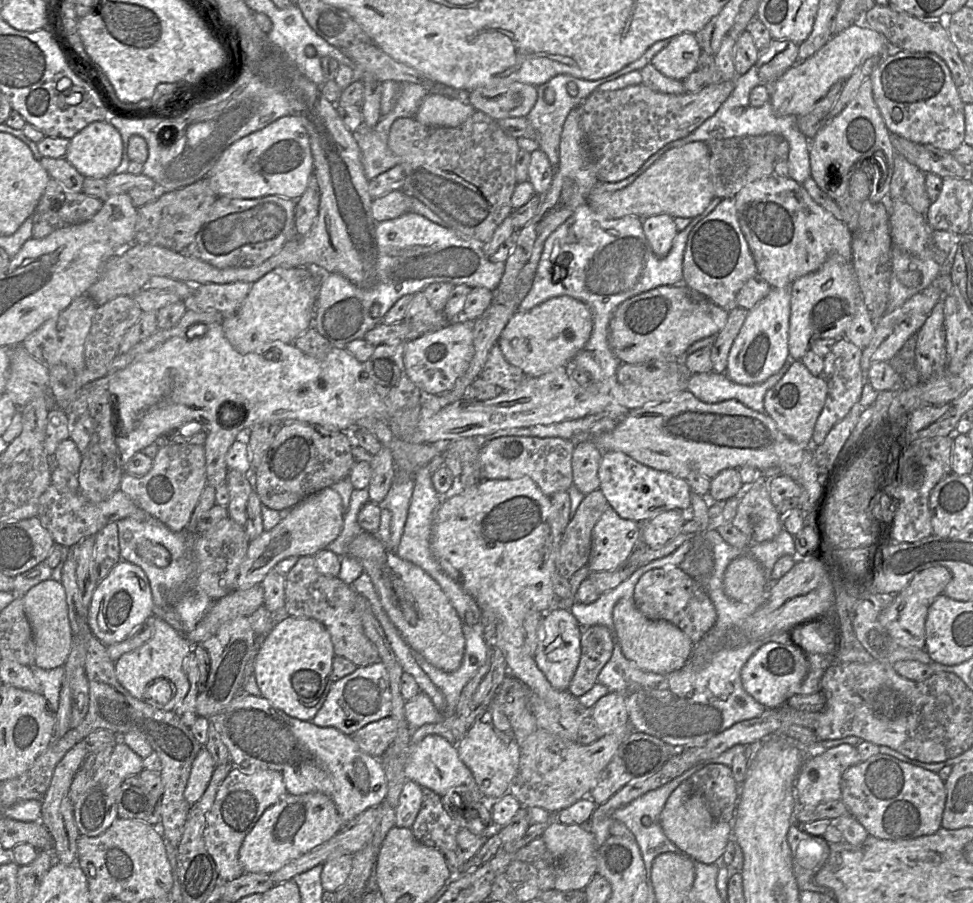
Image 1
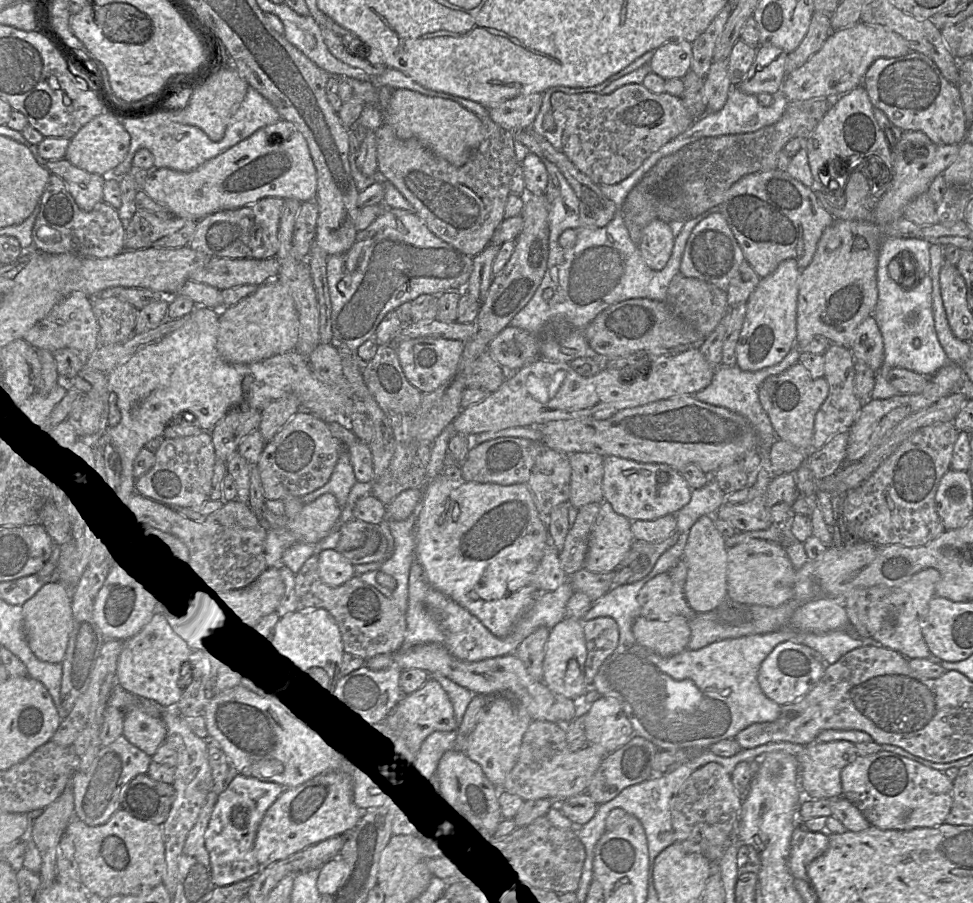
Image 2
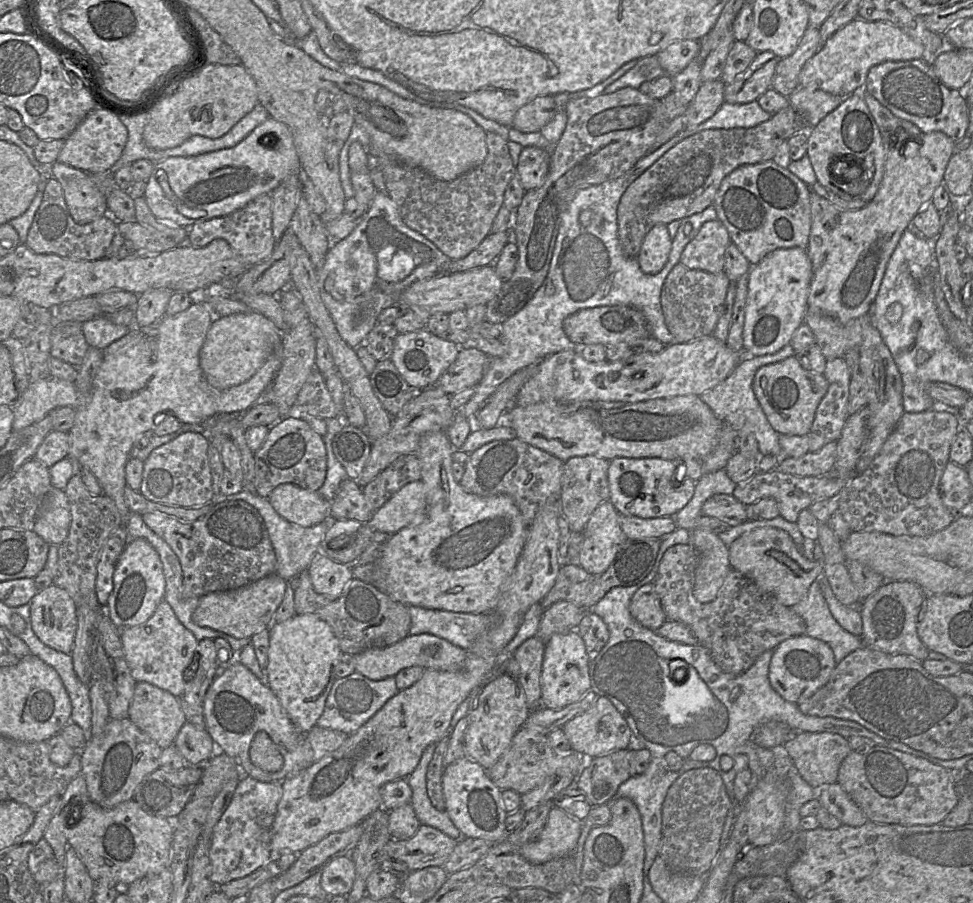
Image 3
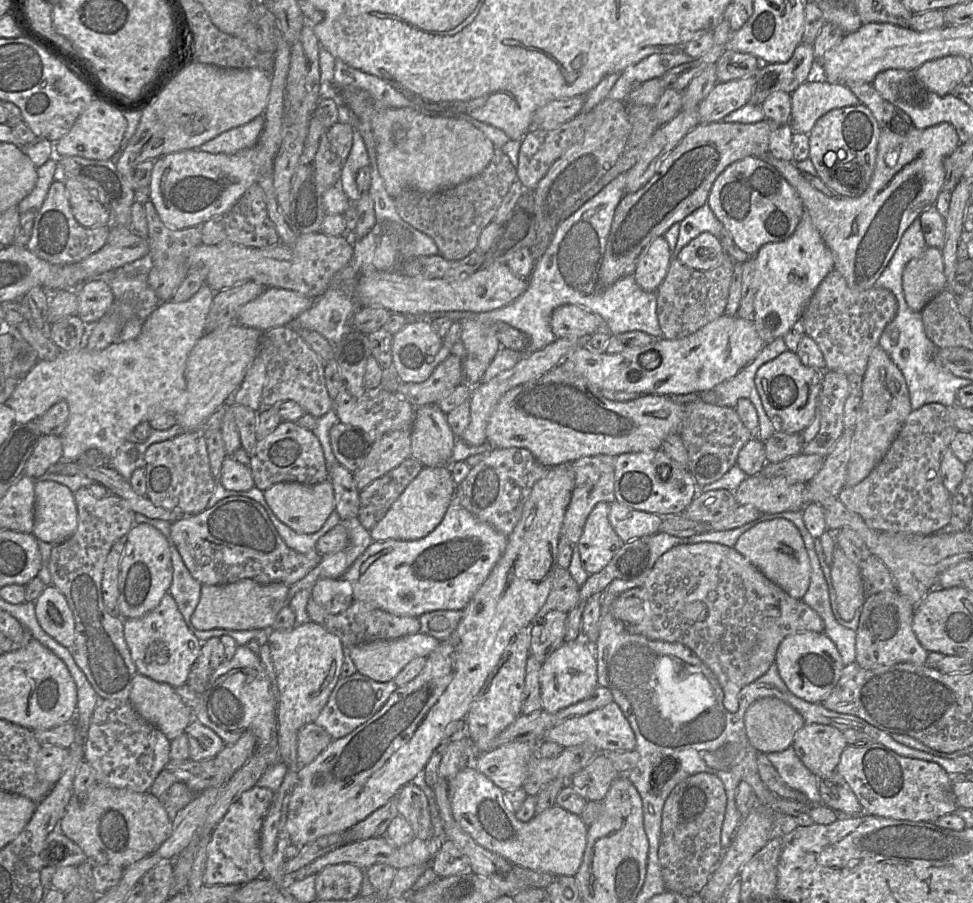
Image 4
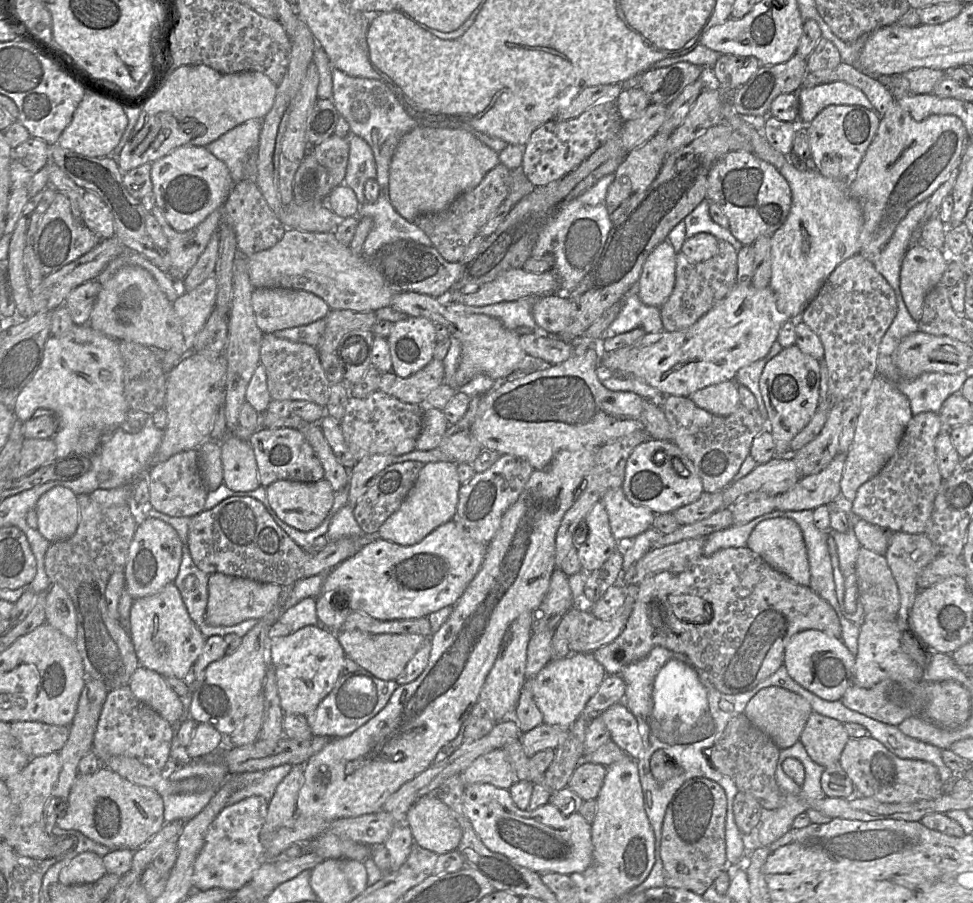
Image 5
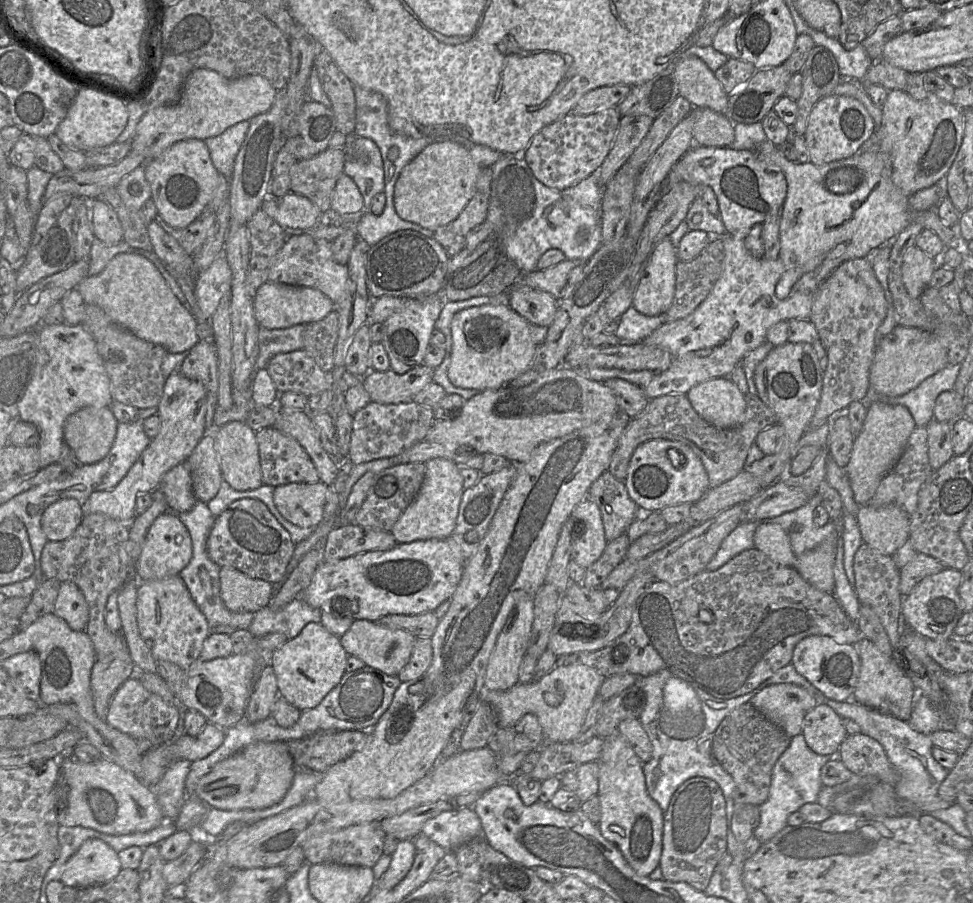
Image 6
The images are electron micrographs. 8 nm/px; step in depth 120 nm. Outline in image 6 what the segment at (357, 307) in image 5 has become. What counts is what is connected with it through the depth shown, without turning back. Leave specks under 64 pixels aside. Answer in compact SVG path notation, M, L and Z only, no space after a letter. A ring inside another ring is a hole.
M303 232L288 235L283 247L273 259L268 282L279 282L293 286L318 289L330 298L335 305L348 297L349 273L347 265L338 263L332 253L332 242Z

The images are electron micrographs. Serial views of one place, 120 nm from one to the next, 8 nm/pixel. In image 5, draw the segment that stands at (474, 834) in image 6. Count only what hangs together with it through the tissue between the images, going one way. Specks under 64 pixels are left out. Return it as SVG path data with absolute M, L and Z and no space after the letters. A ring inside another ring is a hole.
M436 794L420 798L407 812L405 823L412 831L414 843L437 855L457 850L462 830L451 809Z

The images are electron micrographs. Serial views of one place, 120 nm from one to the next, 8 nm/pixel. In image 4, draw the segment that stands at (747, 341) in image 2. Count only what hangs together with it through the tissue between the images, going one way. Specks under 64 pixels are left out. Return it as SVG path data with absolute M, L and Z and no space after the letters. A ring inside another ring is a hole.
M804 210L793 234L784 241L767 243L754 259L754 324L766 345L782 338L802 315L824 278L834 269L833 255Z

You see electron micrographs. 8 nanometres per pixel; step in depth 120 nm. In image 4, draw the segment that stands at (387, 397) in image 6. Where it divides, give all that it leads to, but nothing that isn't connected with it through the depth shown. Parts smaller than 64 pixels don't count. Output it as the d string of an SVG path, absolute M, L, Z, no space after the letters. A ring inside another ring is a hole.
M450 354L435 367L424 382L401 382L398 395L415 408L427 404L437 404L463 381L462 359L457 355Z

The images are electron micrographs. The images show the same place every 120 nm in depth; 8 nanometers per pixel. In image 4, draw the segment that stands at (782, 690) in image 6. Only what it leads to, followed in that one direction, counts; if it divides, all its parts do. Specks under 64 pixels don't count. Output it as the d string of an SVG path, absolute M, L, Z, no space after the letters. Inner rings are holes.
M765 697L748 707L744 724L750 744L758 752L766 754L792 746L796 733L806 723L789 704L774 697Z

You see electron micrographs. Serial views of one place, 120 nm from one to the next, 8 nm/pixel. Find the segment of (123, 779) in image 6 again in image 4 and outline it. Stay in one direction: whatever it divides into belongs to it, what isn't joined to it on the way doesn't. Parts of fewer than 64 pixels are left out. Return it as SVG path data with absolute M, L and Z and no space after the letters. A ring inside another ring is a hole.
M95 783L86 795L72 795L62 819L60 831L76 843L93 865L114 865L123 869L157 850L172 831L172 820L164 806L163 800L149 792L135 792Z

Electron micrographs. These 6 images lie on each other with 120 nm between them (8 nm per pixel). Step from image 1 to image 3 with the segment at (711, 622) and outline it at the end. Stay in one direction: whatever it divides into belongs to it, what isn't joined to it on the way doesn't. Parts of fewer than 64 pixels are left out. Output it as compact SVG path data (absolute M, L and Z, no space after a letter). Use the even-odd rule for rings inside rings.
M652 582L640 587L634 593L629 611L639 624L653 631L667 620Z

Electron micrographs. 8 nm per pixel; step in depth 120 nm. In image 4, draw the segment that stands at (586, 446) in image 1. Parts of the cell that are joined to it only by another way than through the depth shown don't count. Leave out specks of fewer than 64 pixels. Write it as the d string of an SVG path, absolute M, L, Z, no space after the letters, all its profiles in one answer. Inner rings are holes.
M609 455L582 457L571 463L575 476L574 487L565 511L561 536L566 538L572 545L576 545L579 541L585 522L595 505L599 502L605 502L610 505L615 501L614 465L615 457Z

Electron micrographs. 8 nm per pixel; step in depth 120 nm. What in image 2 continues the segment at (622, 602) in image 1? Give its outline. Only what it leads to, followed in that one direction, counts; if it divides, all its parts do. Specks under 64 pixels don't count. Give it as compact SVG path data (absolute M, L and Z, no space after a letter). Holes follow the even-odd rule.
M639 616L633 623L632 633L639 645L662 657L684 651L690 639L688 620L681 616L666 621Z

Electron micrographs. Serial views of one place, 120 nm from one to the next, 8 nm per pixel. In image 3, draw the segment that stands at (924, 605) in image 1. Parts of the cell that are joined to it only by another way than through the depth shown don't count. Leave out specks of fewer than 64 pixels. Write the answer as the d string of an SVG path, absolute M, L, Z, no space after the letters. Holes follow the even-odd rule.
M885 580L884 584L863 600L859 606L863 626L861 635L863 646L889 654L904 654L920 662L926 660L929 650L917 634L918 615L925 598L926 593L924 590L914 582Z

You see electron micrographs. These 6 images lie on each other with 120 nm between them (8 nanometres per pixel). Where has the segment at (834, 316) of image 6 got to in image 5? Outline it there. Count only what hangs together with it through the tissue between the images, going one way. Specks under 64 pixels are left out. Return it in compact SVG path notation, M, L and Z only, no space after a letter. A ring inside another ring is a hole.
M861 254L854 255L850 258L847 258L843 262L841 262L829 275L829 277L827 278L825 283L822 285L818 293L816 294L816 296L811 300L811 302L807 305L807 307L804 309L804 311L799 317L800 320L806 323L806 325L808 325L811 328L811 330L814 331L818 335L818 337L820 338L824 346L824 360L828 368L827 398L825 400L821 400L821 397L819 394L819 405L818 405L817 411L814 417L812 418L812 420L807 424L807 426L801 432L799 432L792 440L790 444L790 453L794 453L800 450L804 446L806 446L808 443L813 441L820 434L827 420L828 413L834 404L842 403L849 396L849 394L855 390L866 392L866 390L871 385L874 377L877 375L877 358L878 358L879 344L885 332L892 324L896 314L897 314L897 300L896 300L895 292L893 288L885 280L885 278L877 272L874 266L874 263L870 259L864 257Z

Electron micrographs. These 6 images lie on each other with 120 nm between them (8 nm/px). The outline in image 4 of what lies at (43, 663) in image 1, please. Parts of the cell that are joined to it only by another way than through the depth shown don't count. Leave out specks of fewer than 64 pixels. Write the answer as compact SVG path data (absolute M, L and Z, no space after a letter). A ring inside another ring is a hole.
M49 584L36 598L34 605L41 628L58 643L70 648L75 640L75 622L63 593Z

